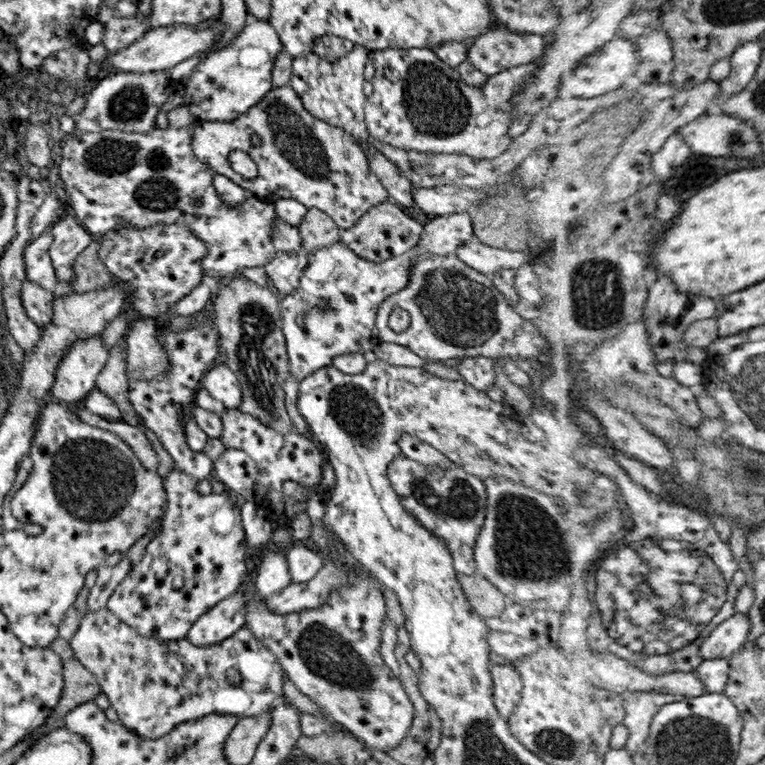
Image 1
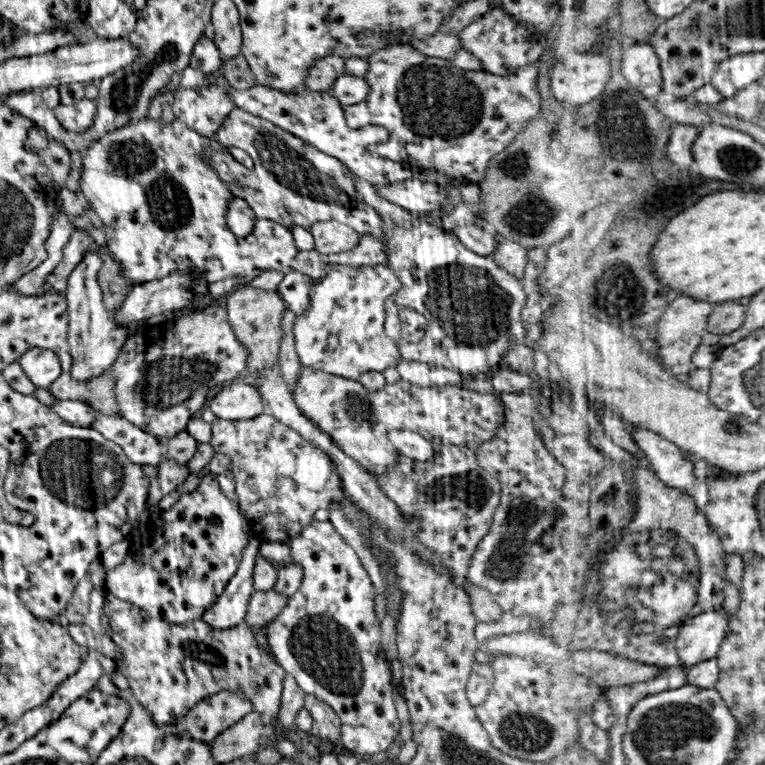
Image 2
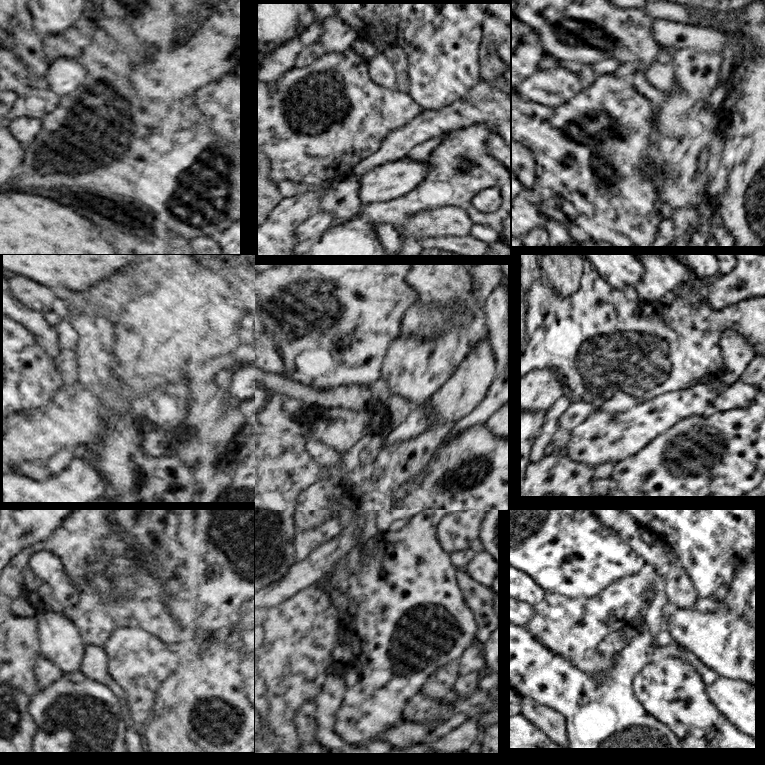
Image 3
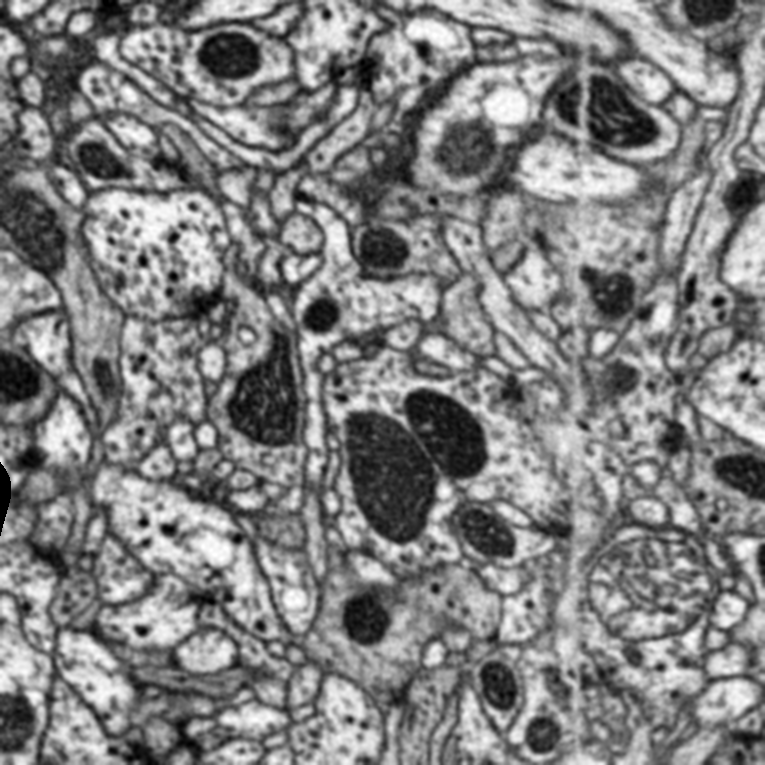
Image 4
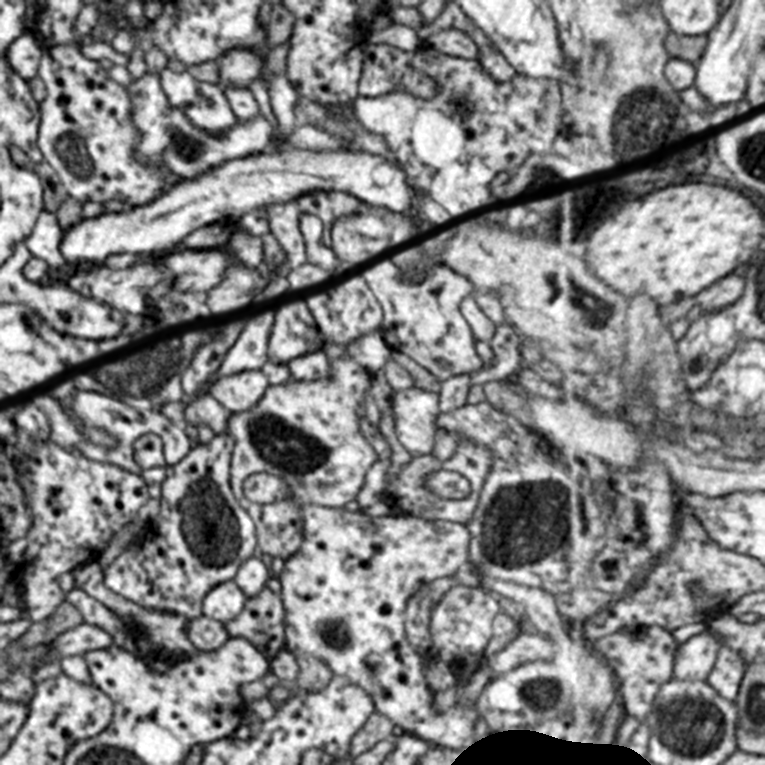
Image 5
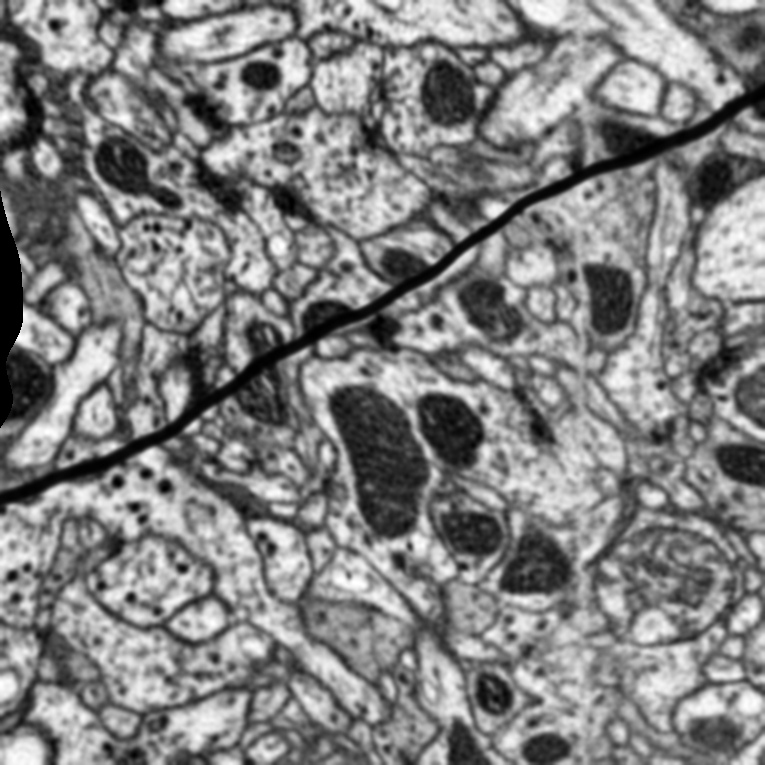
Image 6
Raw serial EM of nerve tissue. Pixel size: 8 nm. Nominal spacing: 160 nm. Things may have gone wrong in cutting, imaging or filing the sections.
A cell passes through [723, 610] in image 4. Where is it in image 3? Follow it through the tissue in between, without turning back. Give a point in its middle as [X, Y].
[59, 642]

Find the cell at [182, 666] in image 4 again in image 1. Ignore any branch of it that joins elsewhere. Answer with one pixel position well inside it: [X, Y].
[225, 618]

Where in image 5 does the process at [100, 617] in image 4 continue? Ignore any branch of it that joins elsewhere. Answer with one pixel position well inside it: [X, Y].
[200, 536]

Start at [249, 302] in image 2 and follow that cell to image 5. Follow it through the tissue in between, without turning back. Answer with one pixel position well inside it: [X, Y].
[232, 297]

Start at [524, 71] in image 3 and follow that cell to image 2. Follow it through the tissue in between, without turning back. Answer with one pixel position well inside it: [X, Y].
[205, 56]

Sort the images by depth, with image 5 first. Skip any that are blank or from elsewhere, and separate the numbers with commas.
5, 3, 2, 1, 6, 4

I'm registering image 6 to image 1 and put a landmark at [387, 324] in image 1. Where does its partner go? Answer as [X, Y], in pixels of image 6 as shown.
[400, 318]

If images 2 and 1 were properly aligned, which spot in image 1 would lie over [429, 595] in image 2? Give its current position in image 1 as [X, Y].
[436, 591]

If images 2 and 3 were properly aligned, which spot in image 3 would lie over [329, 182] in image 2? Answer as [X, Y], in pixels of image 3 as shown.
[437, 170]

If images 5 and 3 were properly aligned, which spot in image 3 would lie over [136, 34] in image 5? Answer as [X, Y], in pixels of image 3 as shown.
[624, 26]

